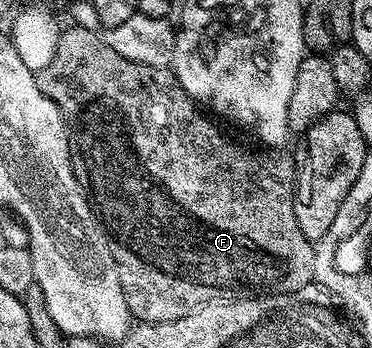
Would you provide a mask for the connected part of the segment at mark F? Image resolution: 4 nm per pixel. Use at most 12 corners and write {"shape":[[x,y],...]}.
{"shape":[[169,67],[36,73],[135,321],[315,283],[295,161]]}

